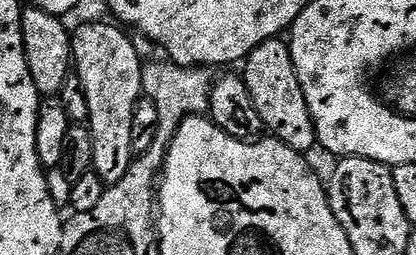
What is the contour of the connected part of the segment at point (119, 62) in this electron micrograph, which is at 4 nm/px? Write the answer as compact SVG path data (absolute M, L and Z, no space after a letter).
M83 23L74 28L71 37L73 71L88 102L86 122L93 141L91 165L105 185L121 181L121 177L129 173L133 158L134 109L143 95L144 62L134 49L132 36L122 26L111 23Z

